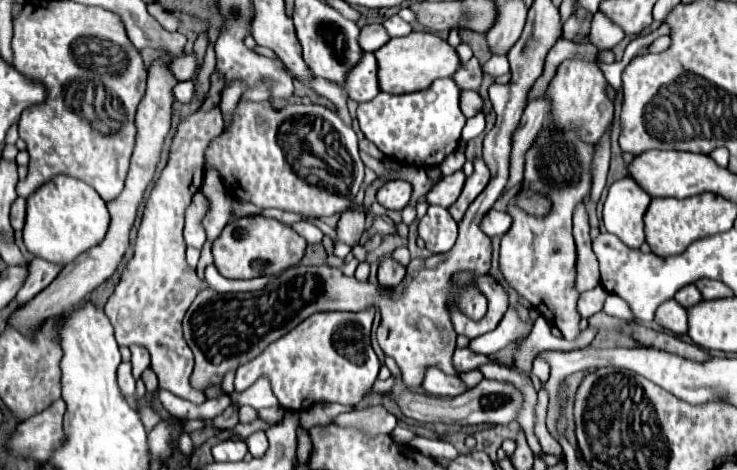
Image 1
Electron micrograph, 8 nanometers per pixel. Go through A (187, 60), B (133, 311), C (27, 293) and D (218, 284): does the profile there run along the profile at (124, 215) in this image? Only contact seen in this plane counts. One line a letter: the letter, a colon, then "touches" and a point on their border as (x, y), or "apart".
A: touches (172, 71)
B: touches (155, 179)
C: touches (42, 289)
D: apart

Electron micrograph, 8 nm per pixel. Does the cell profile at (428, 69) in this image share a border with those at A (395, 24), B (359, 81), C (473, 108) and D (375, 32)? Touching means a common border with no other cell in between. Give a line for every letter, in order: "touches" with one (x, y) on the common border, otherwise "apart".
A: touches (402, 36)
B: touches (377, 71)
C: apart
D: touches (382, 45)

